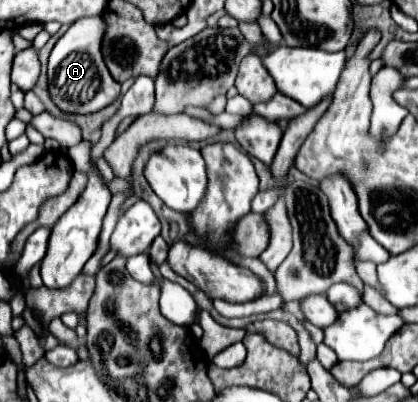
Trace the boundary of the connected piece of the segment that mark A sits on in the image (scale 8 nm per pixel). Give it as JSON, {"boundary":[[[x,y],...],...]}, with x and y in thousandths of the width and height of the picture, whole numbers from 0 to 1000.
{"boundary":[[[246,40],[189,45],[189,55],[179,55],[132,109],[117,139],[112,189],[117,189],[117,234],[146,274],[179,279],[179,284],[218,284],[261,264],[285,244],[289,214],[266,194],[242,139],[246,80],[251,80]]]}

